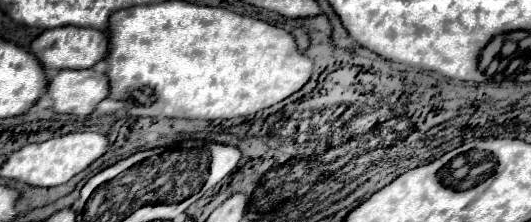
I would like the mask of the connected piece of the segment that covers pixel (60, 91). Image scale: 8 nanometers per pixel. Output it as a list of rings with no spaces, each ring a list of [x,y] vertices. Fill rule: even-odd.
[[[95,68],[61,70],[47,82],[47,96],[53,100],[51,110],[77,116],[91,114],[107,90],[107,76]]]

